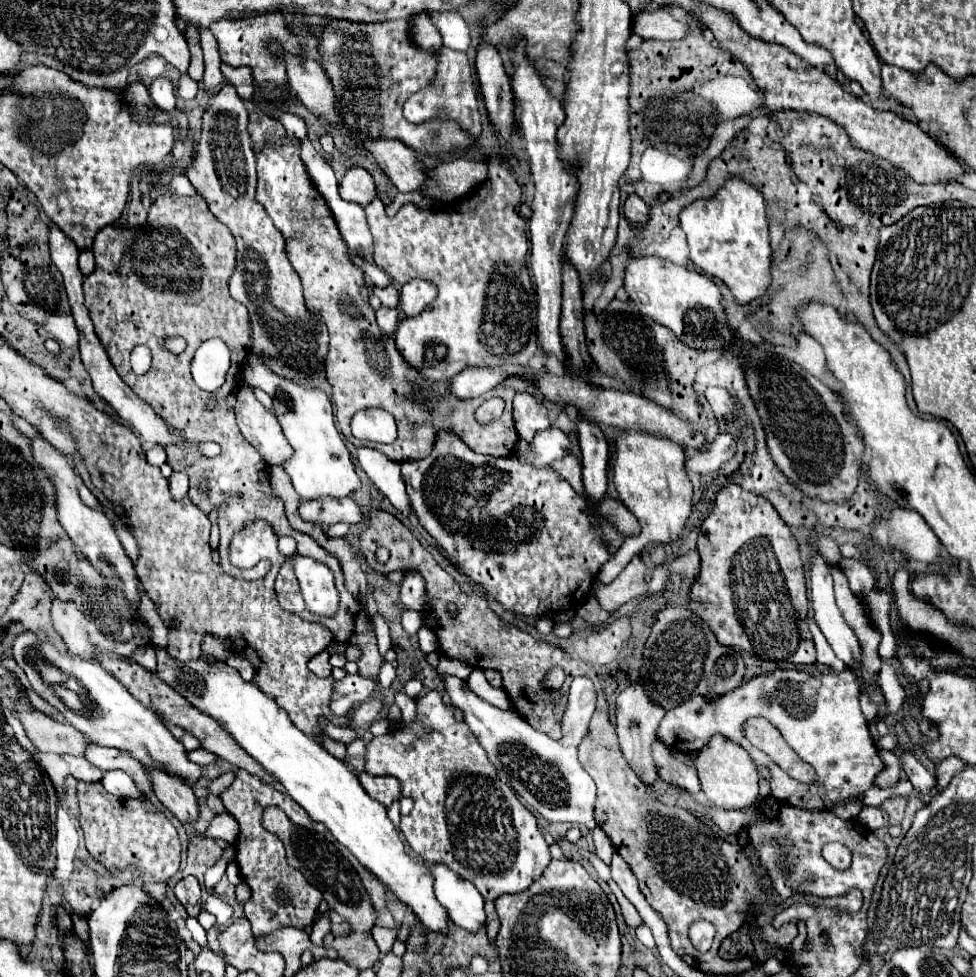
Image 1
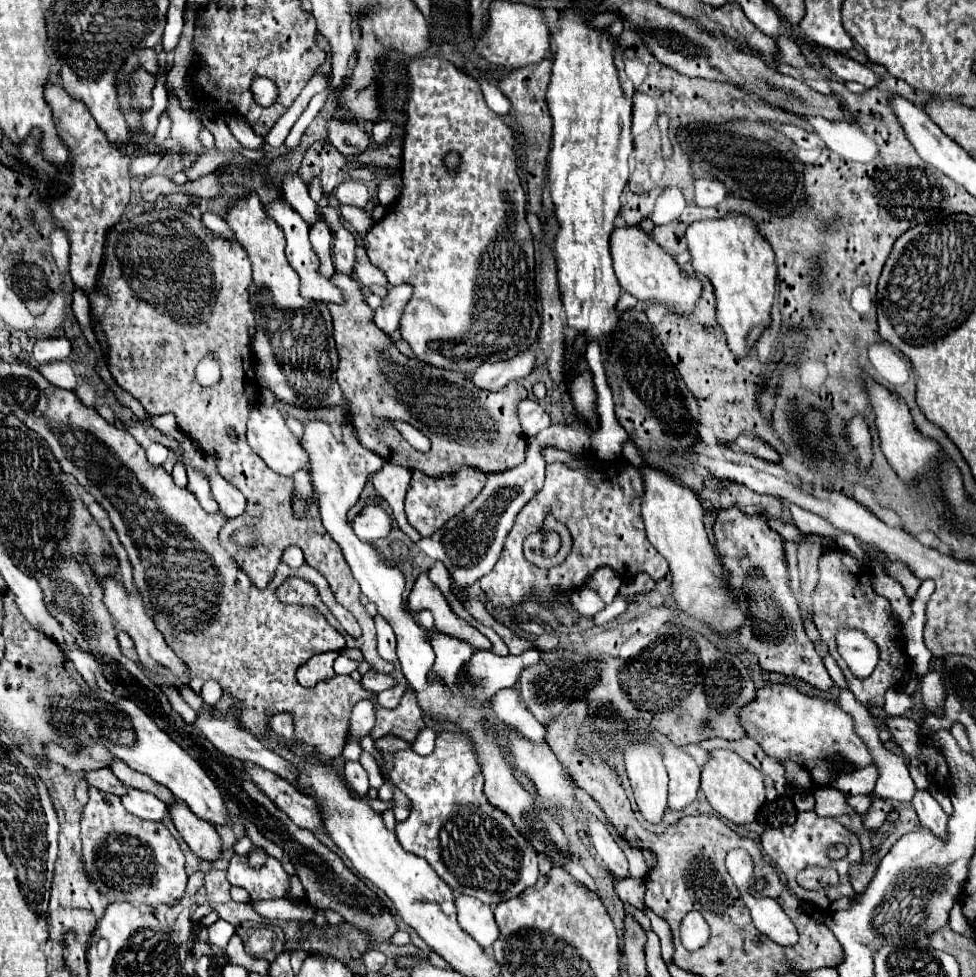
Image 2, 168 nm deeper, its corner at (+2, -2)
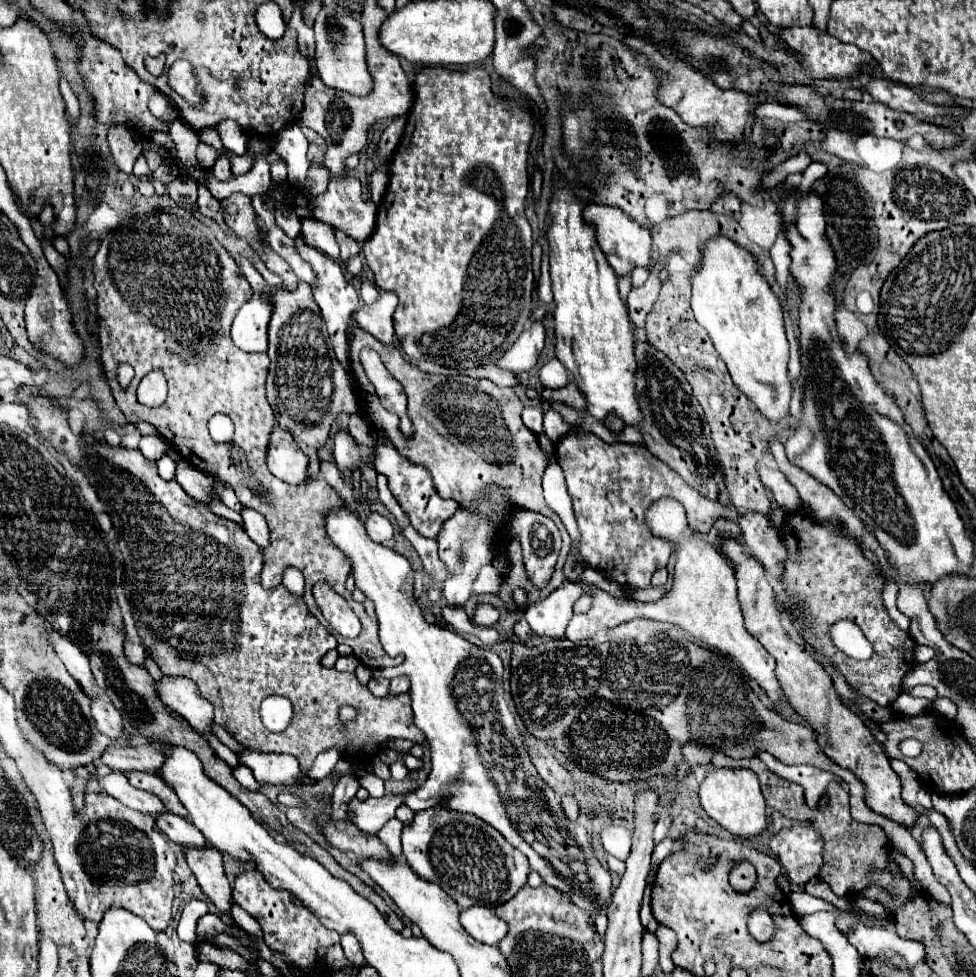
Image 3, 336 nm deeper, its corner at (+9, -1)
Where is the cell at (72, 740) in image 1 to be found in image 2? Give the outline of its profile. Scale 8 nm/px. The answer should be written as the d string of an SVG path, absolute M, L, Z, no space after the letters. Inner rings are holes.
M90 742L88 746L84 746L78 752L68 752L66 748L62 748L58 744L46 744L44 750L46 750L48 760L52 760L52 762L56 762L60 766L78 770L78 772L106 768L114 758L104 746L98 746L96 742Z

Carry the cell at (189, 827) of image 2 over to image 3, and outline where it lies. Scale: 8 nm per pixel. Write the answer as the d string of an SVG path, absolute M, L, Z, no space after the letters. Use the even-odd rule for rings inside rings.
M185 849L185 859L209 901L217 907L221 915L231 913L233 897L231 887L223 871L221 853L217 849Z

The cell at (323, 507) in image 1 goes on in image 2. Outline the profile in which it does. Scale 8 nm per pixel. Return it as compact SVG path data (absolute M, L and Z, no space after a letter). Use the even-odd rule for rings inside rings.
M374 504L364 506L360 514L354 518L354 532L360 540L366 540L366 542L374 542L378 538L388 536L390 526L392 526L390 516L380 506L374 506Z

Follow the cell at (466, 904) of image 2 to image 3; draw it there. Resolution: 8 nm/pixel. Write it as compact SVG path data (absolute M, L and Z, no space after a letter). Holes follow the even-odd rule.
M481 905L461 911L461 925L473 939L487 945L497 945L507 935L507 925L495 913L491 913L491 909Z

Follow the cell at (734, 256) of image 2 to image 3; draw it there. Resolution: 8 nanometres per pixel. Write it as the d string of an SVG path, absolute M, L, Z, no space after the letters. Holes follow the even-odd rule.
M715 237L701 249L701 255L703 265L693 275L691 309L695 319L709 333L737 389L751 399L763 417L779 423L789 415L791 399L791 381L787 375L789 343L779 299L757 271L755 257L733 241Z

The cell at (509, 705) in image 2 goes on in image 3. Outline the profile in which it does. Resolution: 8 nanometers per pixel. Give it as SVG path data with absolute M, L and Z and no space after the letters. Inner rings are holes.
M607 823L607 827L601 833L603 847L609 855L625 861L629 857L629 847L631 847L631 831L613 823Z

